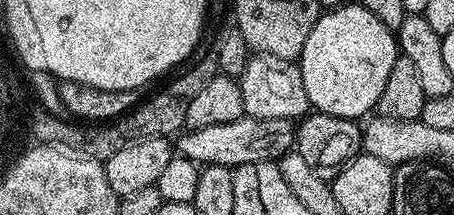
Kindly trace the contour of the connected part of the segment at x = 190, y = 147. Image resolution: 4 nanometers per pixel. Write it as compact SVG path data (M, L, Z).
M245 116L225 122L224 124L212 124L201 126L199 130L187 129L179 133L176 138L176 150L181 157L207 166L243 166L253 162L277 162L285 154L291 153L296 146L296 126L291 119L264 120L263 118L247 118Z

